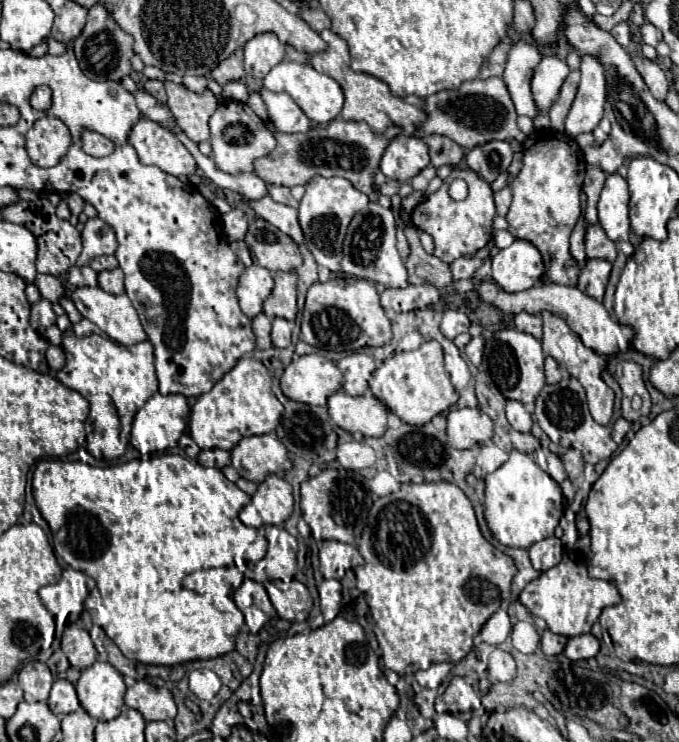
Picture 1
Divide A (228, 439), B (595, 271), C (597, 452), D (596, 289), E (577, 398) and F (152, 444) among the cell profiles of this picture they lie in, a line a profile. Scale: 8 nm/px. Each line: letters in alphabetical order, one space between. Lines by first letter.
A
B D
C E
F

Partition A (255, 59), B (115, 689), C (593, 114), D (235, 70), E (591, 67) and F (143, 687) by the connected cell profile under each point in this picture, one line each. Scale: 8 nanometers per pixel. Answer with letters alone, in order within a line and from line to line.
A
B
C E
D
F

